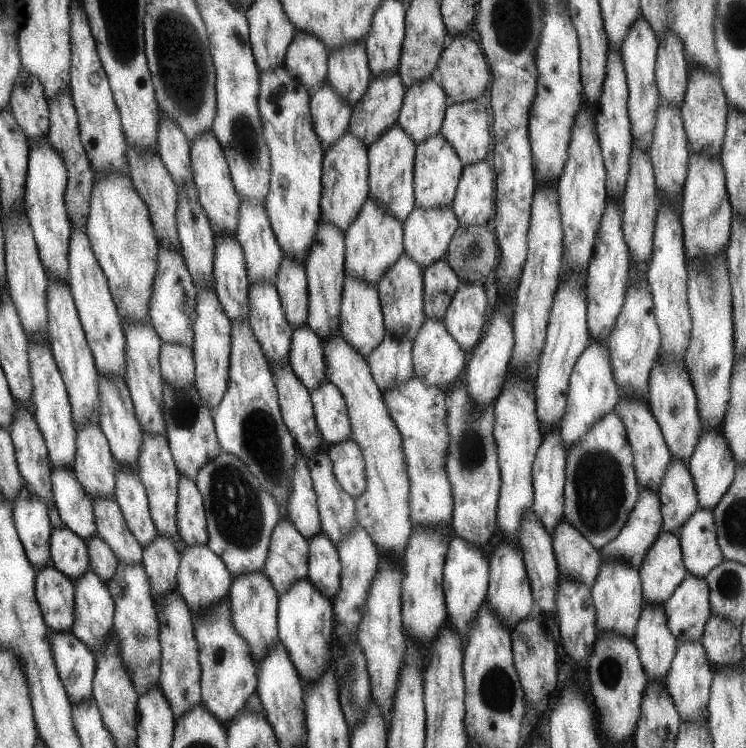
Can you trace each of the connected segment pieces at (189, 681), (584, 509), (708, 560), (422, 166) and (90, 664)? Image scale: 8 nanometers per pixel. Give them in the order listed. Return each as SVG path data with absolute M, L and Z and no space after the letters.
M176 591L169 594L157 594L157 598L152 598L157 614L157 624L159 624L159 646L161 648L160 675L158 687L169 704L169 710L174 722L181 718L185 712L201 703L200 697L200 666L198 661L198 646L194 639L192 618L185 600Z
M615 413L601 416L585 432L581 442L573 444L566 452L563 520L577 528L595 550L617 536L637 502L639 486L632 460L623 422Z
M695 510L677 533L686 572L695 578L705 578L723 559L711 510Z
M441 131L425 140L419 142L414 148L413 167L413 192L414 204L417 208L451 208L453 197L455 196L457 182L461 178L463 166L461 160L457 158L453 147L441 136Z
M48 630L47 642L51 646L57 676L63 683L69 702L77 706L79 702L91 699L92 679L96 666L94 655L83 642L71 634L71 631Z

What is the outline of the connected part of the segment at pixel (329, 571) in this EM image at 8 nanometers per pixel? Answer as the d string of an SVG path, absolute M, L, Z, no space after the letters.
M321 531L306 542L308 581L331 601L337 594L341 578L341 564L336 546Z

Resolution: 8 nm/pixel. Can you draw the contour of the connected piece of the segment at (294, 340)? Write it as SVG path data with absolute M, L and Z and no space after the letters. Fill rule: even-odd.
M307 325L293 328L291 331L288 363L307 392L317 390L317 386L327 381L322 343L319 336L313 334Z

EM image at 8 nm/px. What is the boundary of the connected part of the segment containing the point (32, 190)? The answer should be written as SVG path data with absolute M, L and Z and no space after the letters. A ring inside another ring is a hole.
M47 139L28 144L27 170L23 184L23 211L37 247L41 266L51 282L67 278L67 245L71 225L63 200L67 170L61 155L53 150Z

